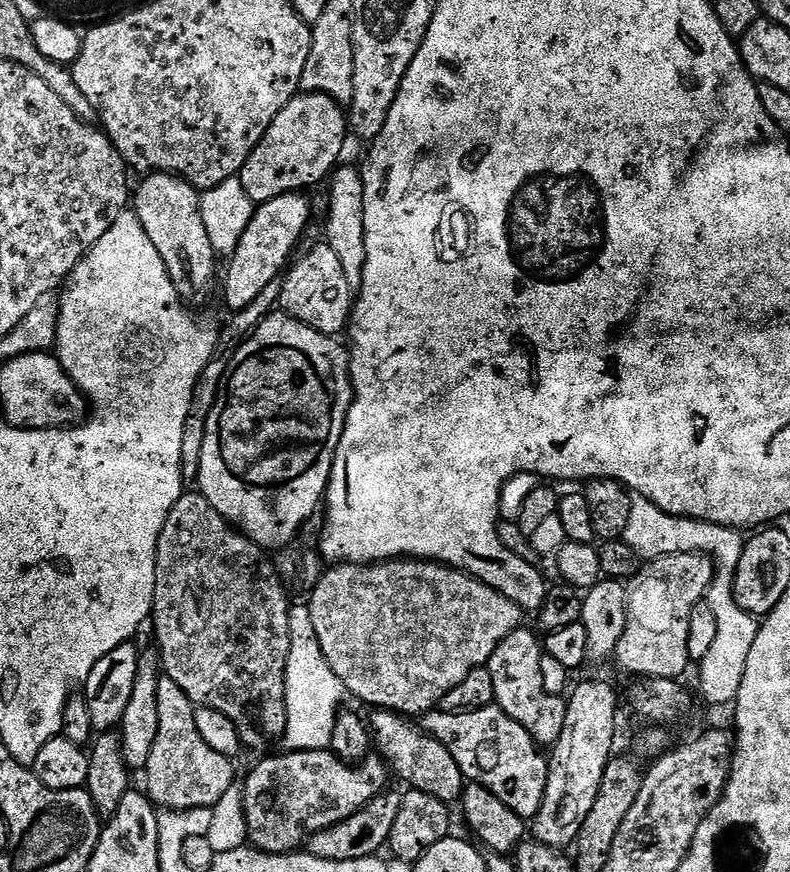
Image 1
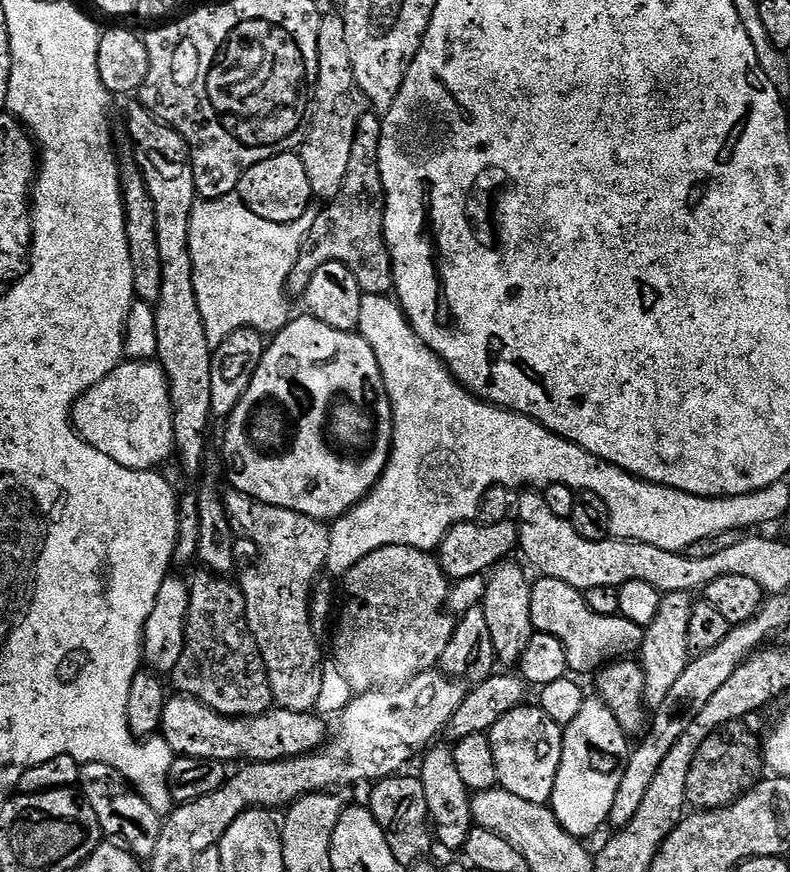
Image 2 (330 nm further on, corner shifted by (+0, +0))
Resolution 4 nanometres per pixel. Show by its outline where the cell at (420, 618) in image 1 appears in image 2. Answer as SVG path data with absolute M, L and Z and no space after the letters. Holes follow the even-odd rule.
M382 546L378 550L366 554L366 558L362 558L362 562L355 564L342 577L342 584L344 584L344 609L341 610L340 621L336 624L336 637L332 640L332 652L336 655L333 656L334 663L340 668L342 678L346 678L346 682L350 682L353 693L372 692L375 688L397 688L399 684L410 682L414 678L418 678L418 674L431 672L439 665L442 654L446 654L446 646L450 643L450 638L456 629L456 620L453 613L447 609L450 587L448 575L444 573L439 559L432 552L424 552L420 548L411 548L410 546Z

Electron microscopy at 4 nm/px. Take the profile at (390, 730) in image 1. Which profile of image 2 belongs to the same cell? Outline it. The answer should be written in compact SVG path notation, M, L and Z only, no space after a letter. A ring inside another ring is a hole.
M176 694L165 699L160 723L162 738L172 747L176 756L210 758L221 762L263 762L286 760L315 752L326 739L323 715L311 712L295 712L279 706L263 712L261 716L223 716L193 696Z

